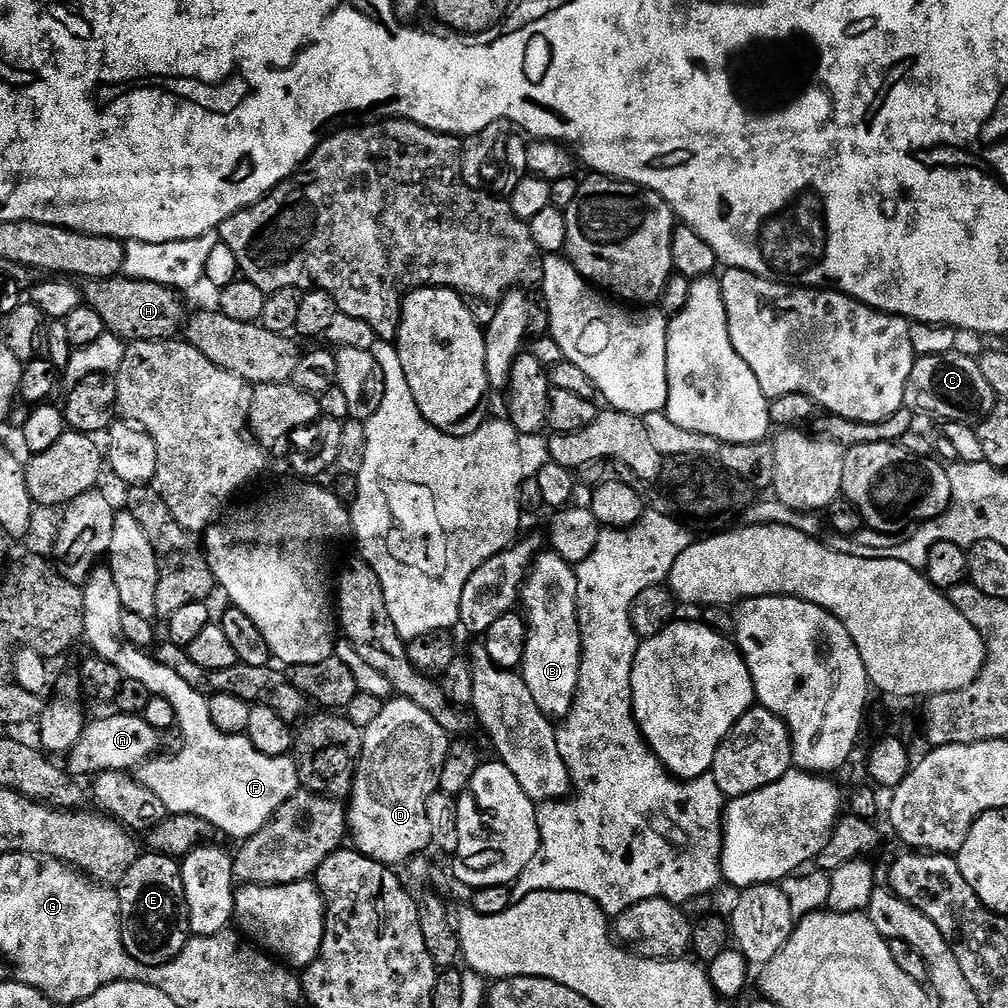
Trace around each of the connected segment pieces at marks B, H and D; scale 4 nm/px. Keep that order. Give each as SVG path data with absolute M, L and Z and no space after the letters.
M544 550L533 560L531 568L528 570L528 577L524 580L522 589L522 615L528 621L528 637L526 638L526 654L522 665L522 675L526 686L530 690L530 695L534 697L534 702L538 702L538 710L553 721L563 721L565 716L572 713L572 703L576 701L576 691L578 690L578 674L580 673L580 655L582 654L582 638L580 637L580 580L576 576L573 565L568 564L558 553L551 550Z
M123 274L105 280L84 280L82 284L83 303L98 310L105 329L125 342L171 340L179 337L186 324L183 298L174 288L158 282L132 280Z
M399 698L389 699L382 714L378 714L378 719L363 729L363 734L362 754L352 783L352 794L346 804L348 832L350 840L353 840L351 843L355 851L380 864L407 865L413 858L424 854L420 852L429 850L432 843L426 802L440 787L450 737L442 730L442 726L438 726L438 722L434 722L434 718L430 718L430 714L426 714L426 710L414 706L414 702Z

